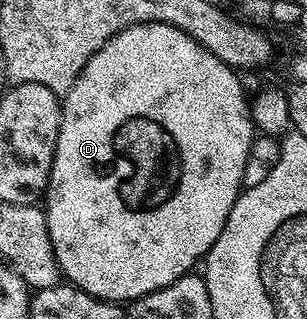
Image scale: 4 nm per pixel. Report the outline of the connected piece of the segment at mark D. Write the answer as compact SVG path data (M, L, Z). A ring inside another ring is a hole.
M154 21L132 25L119 31L106 45L99 47L99 51L95 51L91 59L87 59L87 67L79 71L79 79L75 79L61 101L59 139L53 156L49 185L43 194L51 247L55 251L62 278L68 284L101 301L132 303L151 291L159 291L175 283L175 279L184 277L194 268L196 261L198 264L204 258L215 239L219 239L219 231L223 231L223 223L227 223L231 207L235 207L242 196L243 167L247 167L247 155L255 138L251 101L248 96L245 98L245 89L237 77L240 77L238 70L223 63L223 59L211 55L211 51L195 43L191 35L179 31L179 27Z

